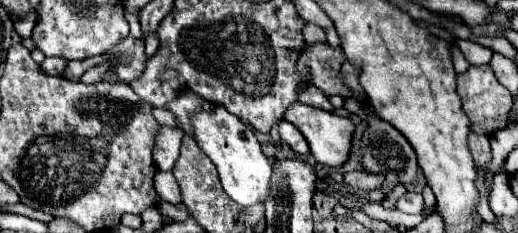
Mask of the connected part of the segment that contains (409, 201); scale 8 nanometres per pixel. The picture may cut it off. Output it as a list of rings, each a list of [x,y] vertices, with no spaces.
[[[405,193],[397,199],[395,207],[403,213],[421,213],[423,211],[423,197],[421,193]]]

